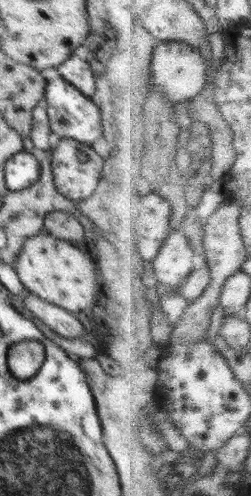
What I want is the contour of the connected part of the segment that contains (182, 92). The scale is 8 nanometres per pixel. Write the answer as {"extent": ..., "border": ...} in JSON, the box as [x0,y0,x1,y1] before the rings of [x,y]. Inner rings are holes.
{"extent":[153,41,210,103],"border":[[[161,41],[153,58],[153,91],[163,92],[175,103],[179,103],[184,100],[193,100],[206,88],[210,65],[202,50],[193,49],[193,45],[183,41]]]}

